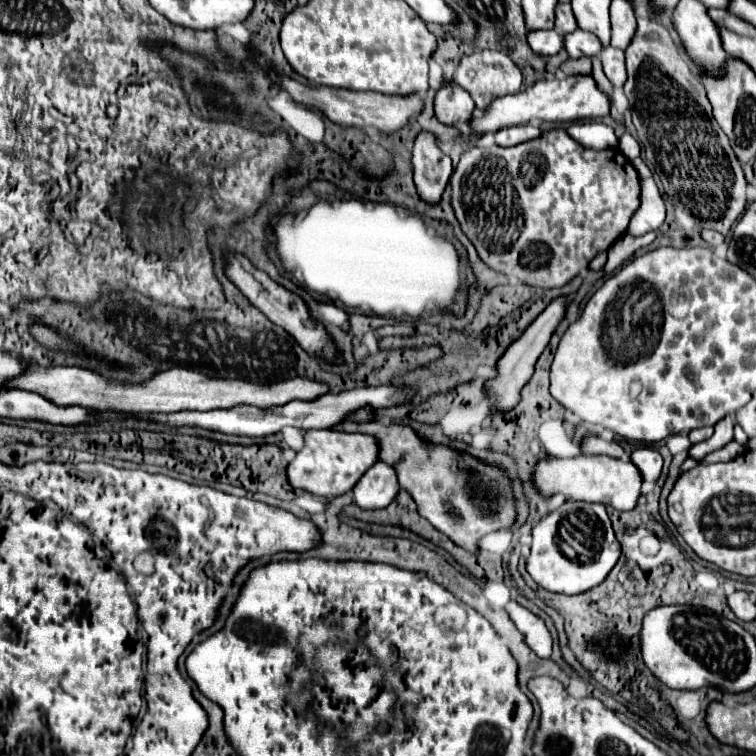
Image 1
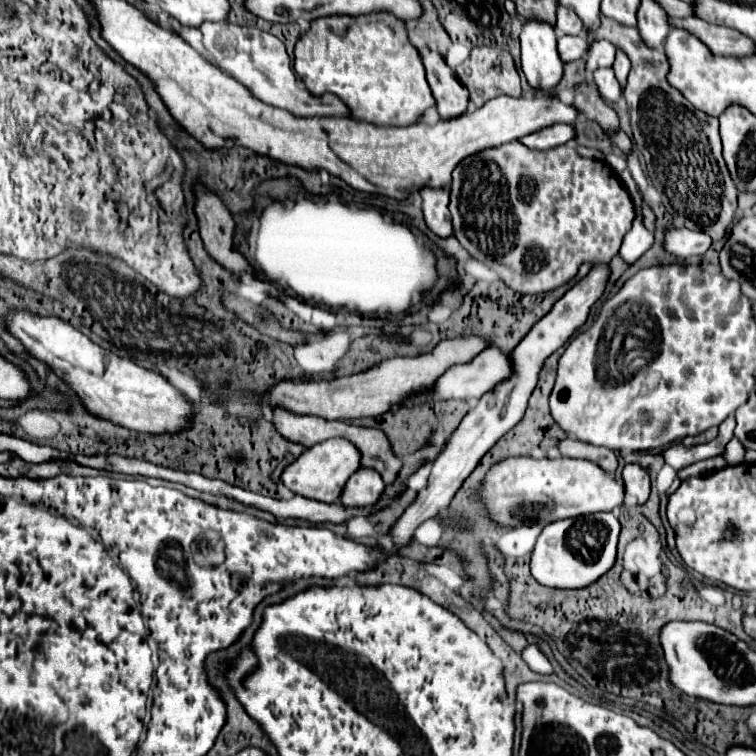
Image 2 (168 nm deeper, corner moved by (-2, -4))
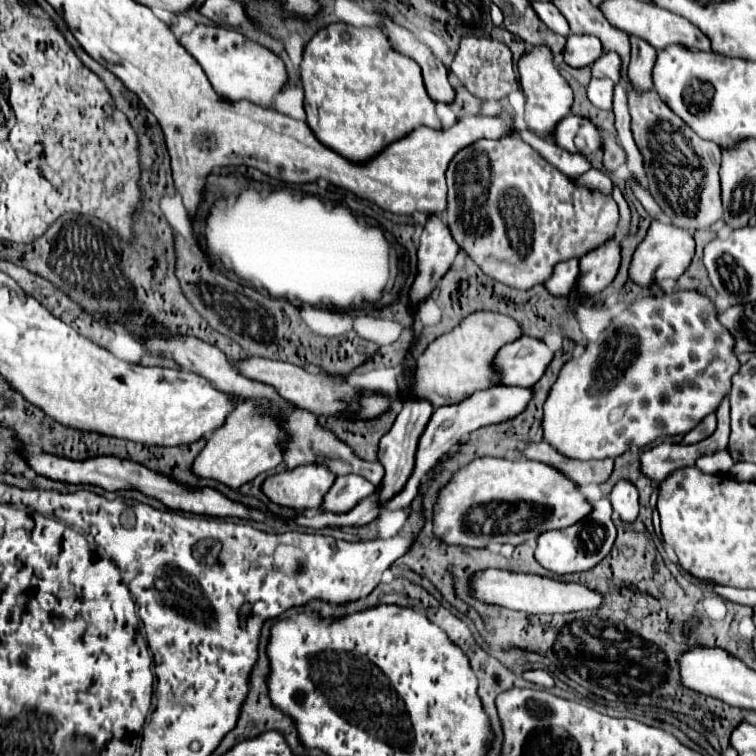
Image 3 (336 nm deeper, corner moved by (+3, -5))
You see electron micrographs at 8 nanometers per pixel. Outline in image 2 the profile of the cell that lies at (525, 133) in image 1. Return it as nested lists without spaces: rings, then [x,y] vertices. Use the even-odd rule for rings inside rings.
[[[552,125],[546,129],[540,129],[538,133],[530,133],[522,139],[518,139],[522,145],[530,147],[530,149],[552,149],[558,145],[568,143],[570,139],[574,139],[574,127],[572,125]]]

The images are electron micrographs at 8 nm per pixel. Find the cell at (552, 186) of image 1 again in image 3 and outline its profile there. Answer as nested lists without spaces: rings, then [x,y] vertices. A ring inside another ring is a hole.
[[[505,136],[501,140],[483,138],[481,142],[473,142],[465,150],[457,152],[457,158],[453,158],[447,168],[449,206],[445,218],[451,236],[489,278],[521,290],[543,284],[553,274],[553,266],[557,262],[581,258],[617,232],[619,210],[615,200],[587,188],[573,186],[569,180],[571,178],[551,166],[521,138]],[[501,262],[511,266],[513,272],[517,270],[517,274],[513,274],[513,278],[499,278]]]

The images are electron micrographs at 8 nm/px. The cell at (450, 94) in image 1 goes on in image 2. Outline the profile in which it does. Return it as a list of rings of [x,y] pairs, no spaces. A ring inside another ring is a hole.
[[[422,49],[420,53],[440,117],[460,117],[468,109],[468,89],[458,81],[456,73],[446,65],[440,53],[432,49]]]

